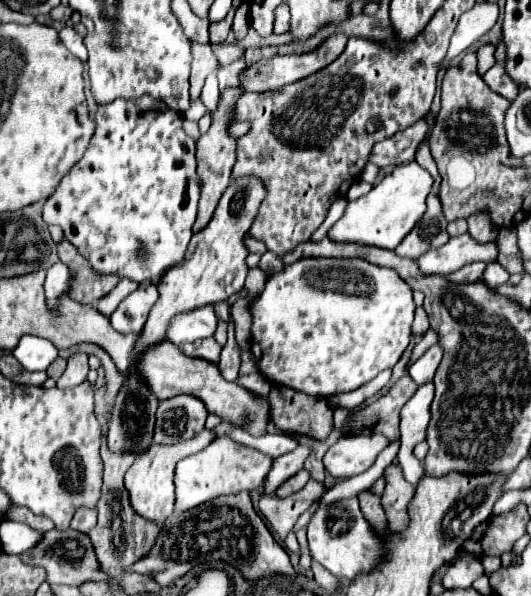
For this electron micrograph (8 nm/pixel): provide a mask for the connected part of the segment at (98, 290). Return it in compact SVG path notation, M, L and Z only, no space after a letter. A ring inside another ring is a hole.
M63 239L57 245L57 251L59 251L59 259L71 269L71 279L73 279L71 299L91 305L93 301L105 297L119 283L117 275L95 273L89 261L85 261L85 257L81 257L81 253L67 239Z

